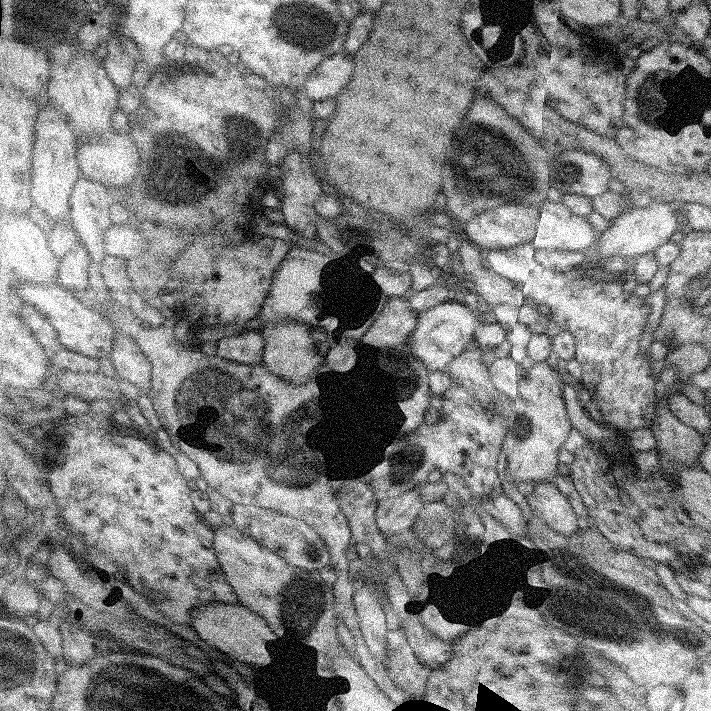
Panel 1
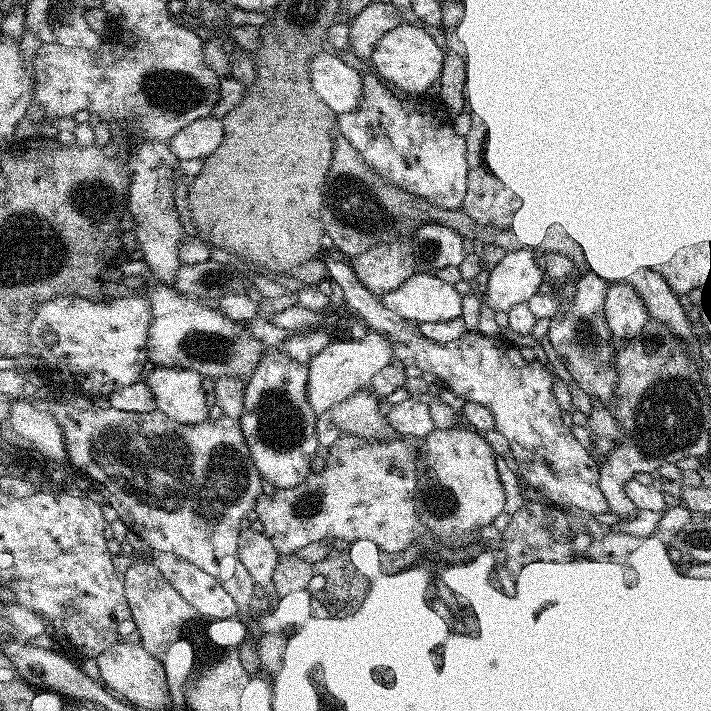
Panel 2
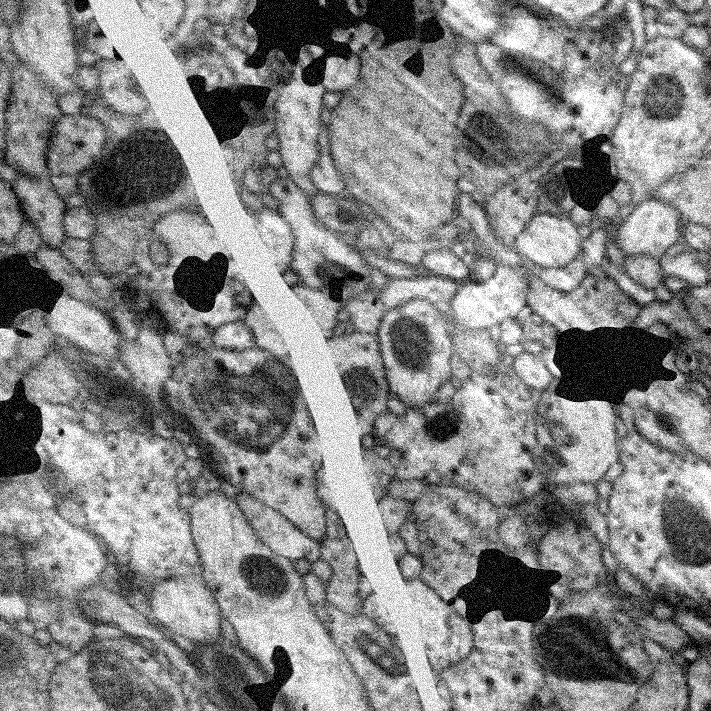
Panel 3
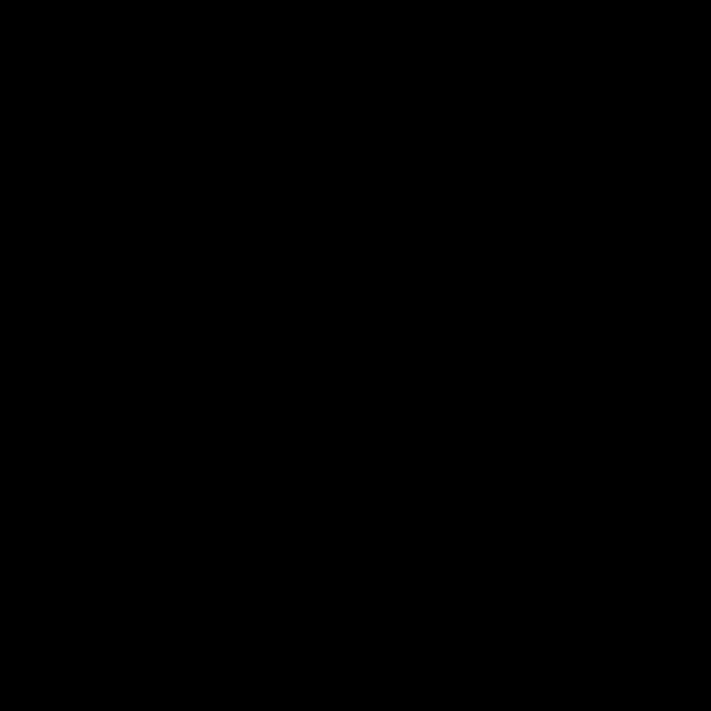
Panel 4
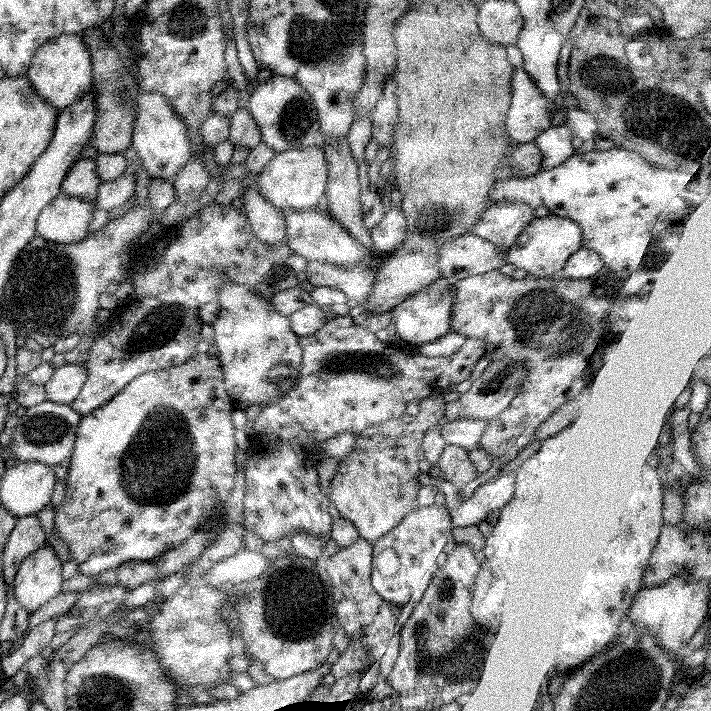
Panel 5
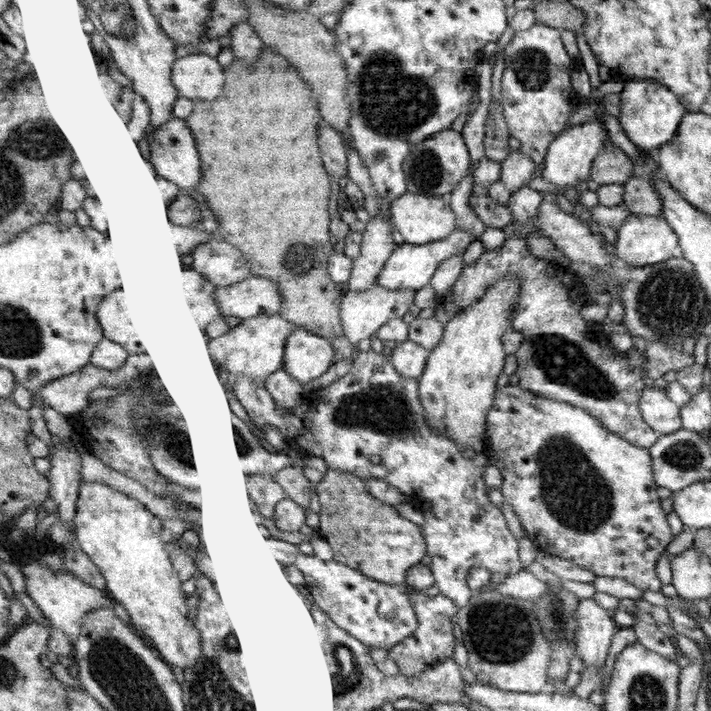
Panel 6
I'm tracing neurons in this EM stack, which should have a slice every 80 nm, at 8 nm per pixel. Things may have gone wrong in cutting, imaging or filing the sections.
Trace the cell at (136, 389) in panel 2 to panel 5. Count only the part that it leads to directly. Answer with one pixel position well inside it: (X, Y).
(582, 264)

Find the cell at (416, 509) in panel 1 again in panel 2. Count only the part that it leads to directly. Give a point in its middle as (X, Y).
(295, 575)

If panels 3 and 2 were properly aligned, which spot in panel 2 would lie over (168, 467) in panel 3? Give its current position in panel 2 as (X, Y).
(93, 529)

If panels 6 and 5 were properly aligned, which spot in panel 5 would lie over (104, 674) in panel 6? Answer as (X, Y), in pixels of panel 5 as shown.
(646, 686)

